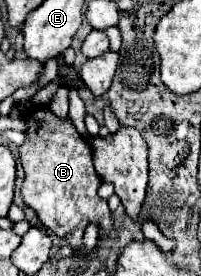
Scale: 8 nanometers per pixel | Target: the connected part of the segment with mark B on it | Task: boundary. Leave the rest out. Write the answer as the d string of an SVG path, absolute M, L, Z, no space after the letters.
M48 108L36 110L28 118L26 142L20 146L20 158L26 172L22 186L24 204L36 210L42 226L56 238L66 238L74 248L82 244L84 230L90 222L102 226L102 238L112 228L112 212L106 200L98 196L100 176L92 164L92 148L76 132L70 120L56 118Z

